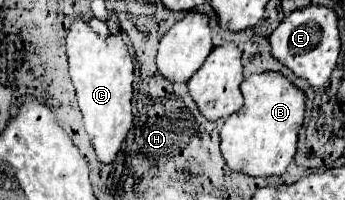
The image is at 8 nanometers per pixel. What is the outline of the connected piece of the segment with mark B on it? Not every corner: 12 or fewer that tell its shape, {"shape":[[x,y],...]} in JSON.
{"shape":[[280,73],[240,85],[220,129],[226,165],[284,177],[304,93]]}

